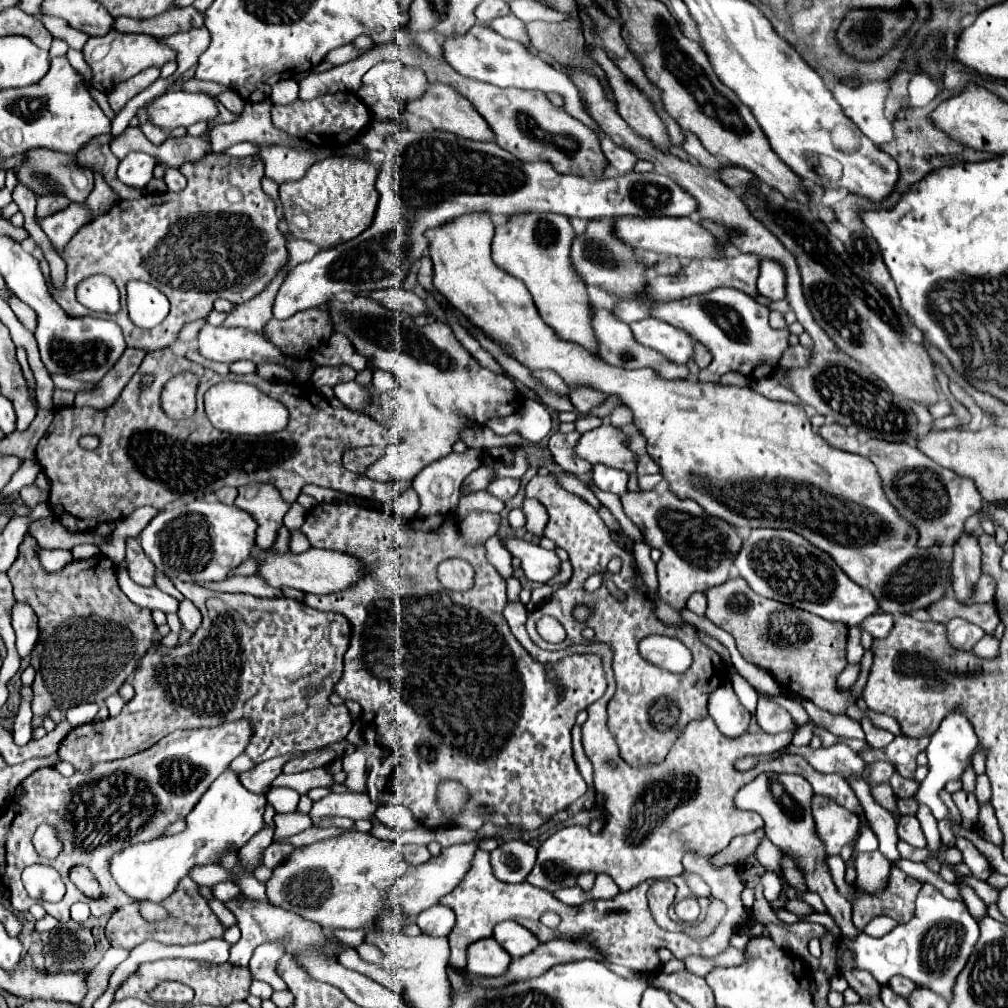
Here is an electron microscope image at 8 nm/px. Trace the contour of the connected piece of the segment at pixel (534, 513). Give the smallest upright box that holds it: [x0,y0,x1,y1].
[522,499,548,537]

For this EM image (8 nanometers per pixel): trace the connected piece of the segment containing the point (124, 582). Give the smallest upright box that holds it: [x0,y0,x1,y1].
[116,567,178,613]

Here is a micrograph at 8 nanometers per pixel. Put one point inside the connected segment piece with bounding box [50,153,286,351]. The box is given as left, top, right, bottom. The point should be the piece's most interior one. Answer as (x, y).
(230, 247)

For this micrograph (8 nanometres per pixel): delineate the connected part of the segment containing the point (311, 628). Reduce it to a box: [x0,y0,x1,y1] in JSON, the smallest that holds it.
[58,581,352,771]

